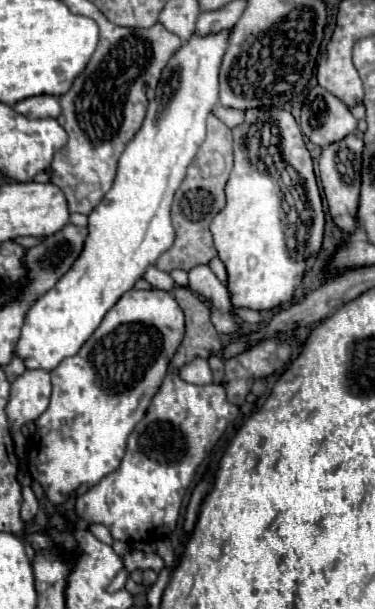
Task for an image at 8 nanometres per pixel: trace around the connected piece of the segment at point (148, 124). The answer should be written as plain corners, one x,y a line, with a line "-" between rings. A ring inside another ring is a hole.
230,31
208,37
192,35
162,71
146,119
118,159
114,185
88,215
88,237
82,253
54,289
38,297
26,313
16,355
24,359
28,369
52,371
62,359
78,353
118,299
174,245
170,205
206,137
206,117
218,103
218,69
228,35

